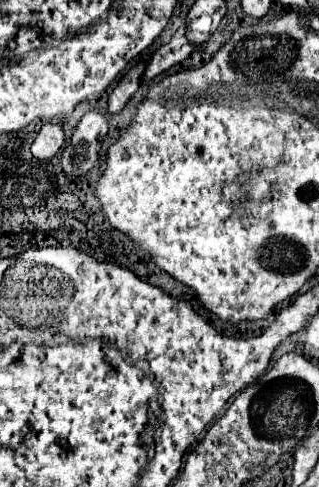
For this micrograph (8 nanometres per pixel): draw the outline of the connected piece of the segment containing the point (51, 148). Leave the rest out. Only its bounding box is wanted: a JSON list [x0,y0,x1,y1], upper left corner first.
[31,124,65,160]

